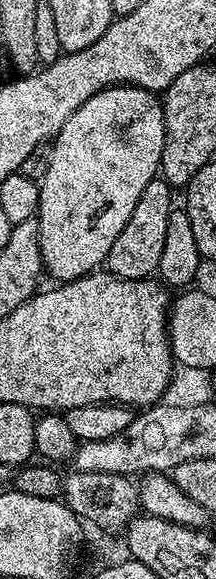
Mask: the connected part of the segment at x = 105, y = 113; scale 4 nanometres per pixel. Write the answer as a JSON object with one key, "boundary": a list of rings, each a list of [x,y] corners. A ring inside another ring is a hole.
{"boundary":[[[110,86],[99,90],[66,124],[52,142],[52,159],[46,176],[40,183],[40,247],[45,271],[56,277],[57,283],[72,282],[75,278],[93,273],[108,260],[118,232],[126,228],[138,196],[146,192],[146,184],[157,177],[164,147],[164,108],[161,99],[141,86]]]}

